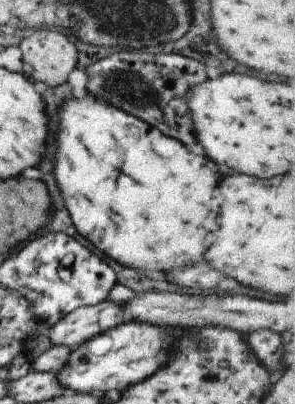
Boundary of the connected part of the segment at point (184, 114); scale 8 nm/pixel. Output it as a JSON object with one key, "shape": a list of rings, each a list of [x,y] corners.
{"shape":[[[120,50],[112,56],[98,59],[85,68],[87,82],[85,92],[107,105],[127,112],[164,136],[192,146],[194,140],[193,120],[187,107],[186,92],[192,84],[206,80],[204,66],[196,60],[178,54],[148,54],[136,50]]]}

